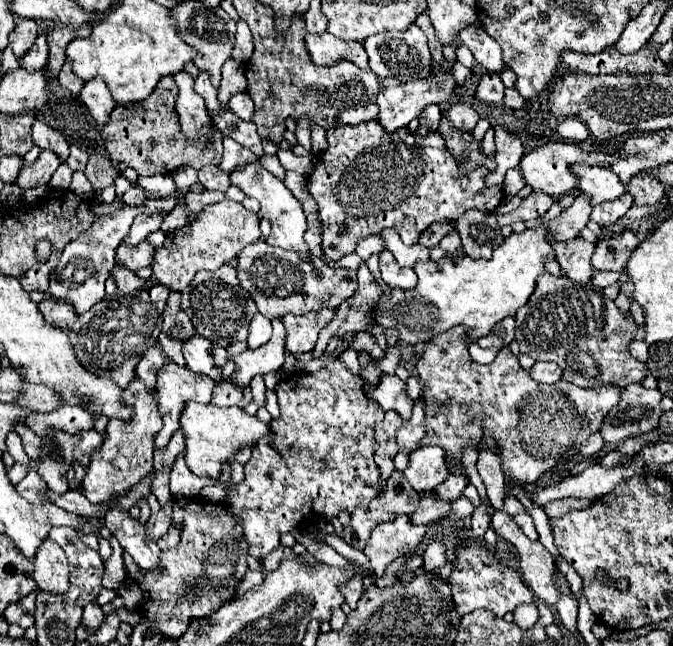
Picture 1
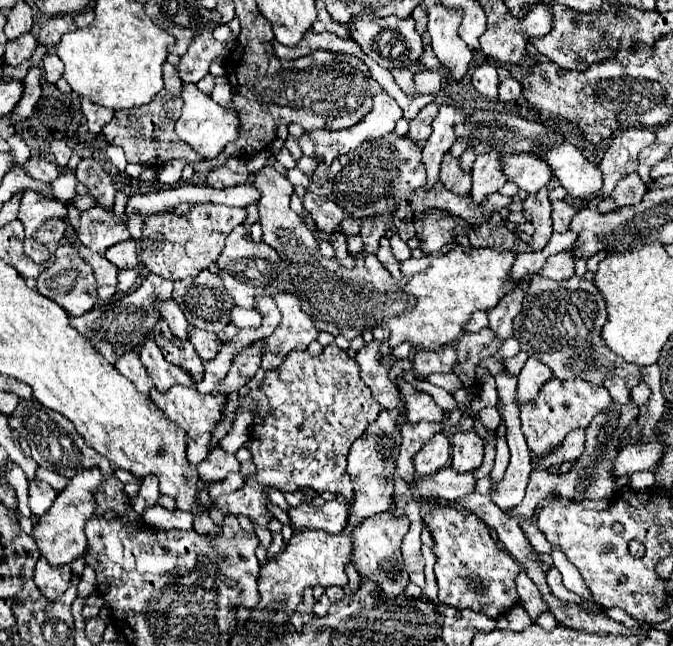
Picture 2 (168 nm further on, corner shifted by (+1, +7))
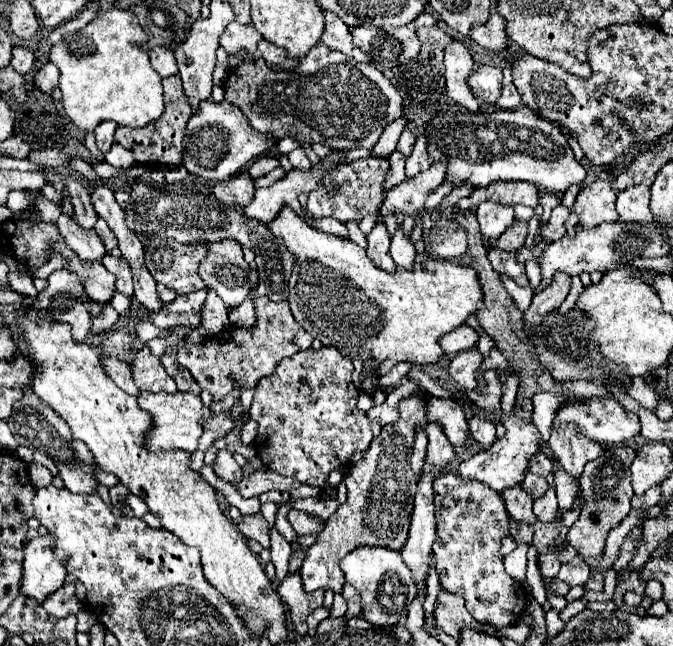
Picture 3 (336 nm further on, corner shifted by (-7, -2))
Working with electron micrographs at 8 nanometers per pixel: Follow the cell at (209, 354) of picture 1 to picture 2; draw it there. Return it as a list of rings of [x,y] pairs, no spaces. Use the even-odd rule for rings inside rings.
[[[156,299],[156,311],[158,311],[160,319],[164,319],[168,323],[170,331],[176,337],[180,337],[180,339],[186,339],[188,337],[188,331],[186,331],[188,321],[186,321],[182,309],[172,299],[166,299],[166,301],[158,301]]]

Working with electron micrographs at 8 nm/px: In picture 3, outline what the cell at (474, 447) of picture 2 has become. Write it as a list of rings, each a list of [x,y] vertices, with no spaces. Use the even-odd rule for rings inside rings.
[[[474,416],[468,422],[470,426],[470,438],[474,440],[474,446],[478,448],[490,448],[496,440],[494,436],[494,424],[486,416]]]

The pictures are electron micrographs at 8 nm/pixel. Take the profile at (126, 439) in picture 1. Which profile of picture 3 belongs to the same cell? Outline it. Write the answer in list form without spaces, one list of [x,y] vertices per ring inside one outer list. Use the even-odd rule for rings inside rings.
[[[40,534],[24,548],[24,584],[22,594],[42,602],[48,594],[56,592],[66,582],[66,564],[52,552],[56,538]]]

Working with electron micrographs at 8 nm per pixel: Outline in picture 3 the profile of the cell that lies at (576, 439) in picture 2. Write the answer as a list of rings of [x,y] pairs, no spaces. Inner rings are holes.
[[[538,452],[530,458],[529,472],[548,478],[553,472],[553,461],[543,453]]]

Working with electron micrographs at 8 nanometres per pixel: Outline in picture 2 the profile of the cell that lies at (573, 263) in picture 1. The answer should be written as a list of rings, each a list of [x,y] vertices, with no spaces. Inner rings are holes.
[[[568,251],[556,253],[552,257],[548,257],[546,265],[538,271],[540,277],[552,277],[552,279],[568,279],[574,275],[574,261],[572,255],[568,255]]]

